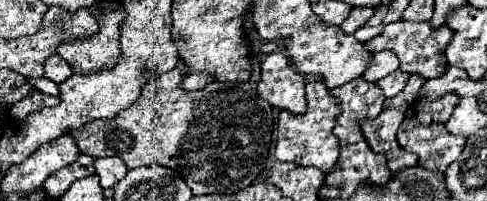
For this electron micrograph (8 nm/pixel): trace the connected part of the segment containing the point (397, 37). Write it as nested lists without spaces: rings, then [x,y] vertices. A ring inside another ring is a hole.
[[[398,20],[392,24],[386,24],[382,34],[378,34],[376,38],[372,38],[370,42],[366,42],[366,50],[370,52],[382,52],[382,50],[392,50],[398,60],[400,60],[400,70],[408,72],[408,74],[420,74],[422,78],[430,80],[430,78],[438,78],[446,72],[448,62],[444,58],[446,46],[452,40],[452,30],[446,26],[440,28],[432,28],[428,22],[406,22],[406,20]]]

